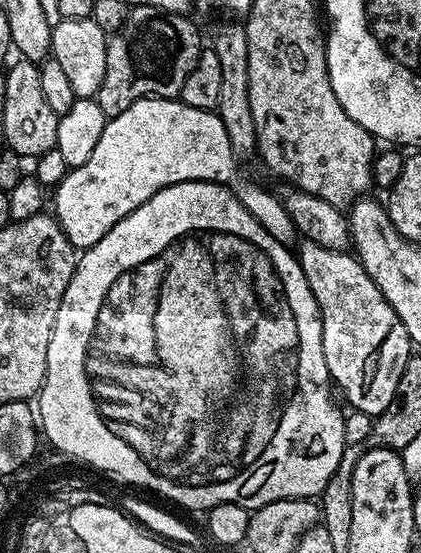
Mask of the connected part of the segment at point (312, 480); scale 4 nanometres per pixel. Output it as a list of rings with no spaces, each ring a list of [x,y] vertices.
[[[186,181],[165,187],[157,191],[157,195],[150,197],[137,211],[133,211],[121,223],[117,223],[93,247],[82,250],[81,256],[76,260],[73,279],[69,279],[69,287],[65,287],[65,295],[61,299],[61,307],[57,311],[57,319],[53,323],[53,335],[49,339],[49,359],[47,360],[47,374],[43,380],[43,387],[37,394],[37,421],[41,426],[41,433],[49,441],[50,448],[58,450],[67,456],[75,457],[84,466],[92,465],[99,469],[99,473],[106,475],[111,469],[115,469],[118,480],[123,482],[126,477],[131,477],[140,490],[145,487],[154,487],[161,490],[161,495],[168,502],[176,501],[187,509],[200,509],[206,511],[221,503],[237,503],[241,507],[252,511],[261,508],[265,503],[273,503],[281,499],[293,499],[305,497],[315,499],[322,494],[325,483],[333,479],[333,471],[337,471],[337,463],[341,463],[341,455],[348,444],[347,433],[343,430],[343,421],[339,418],[339,409],[331,398],[333,385],[327,364],[325,363],[325,351],[323,350],[323,320],[317,307],[317,299],[313,299],[313,291],[309,291],[309,283],[299,266],[298,256],[291,253],[267,230],[264,222],[258,221],[248,209],[242,205],[238,196],[226,185],[214,185],[212,181]]]

